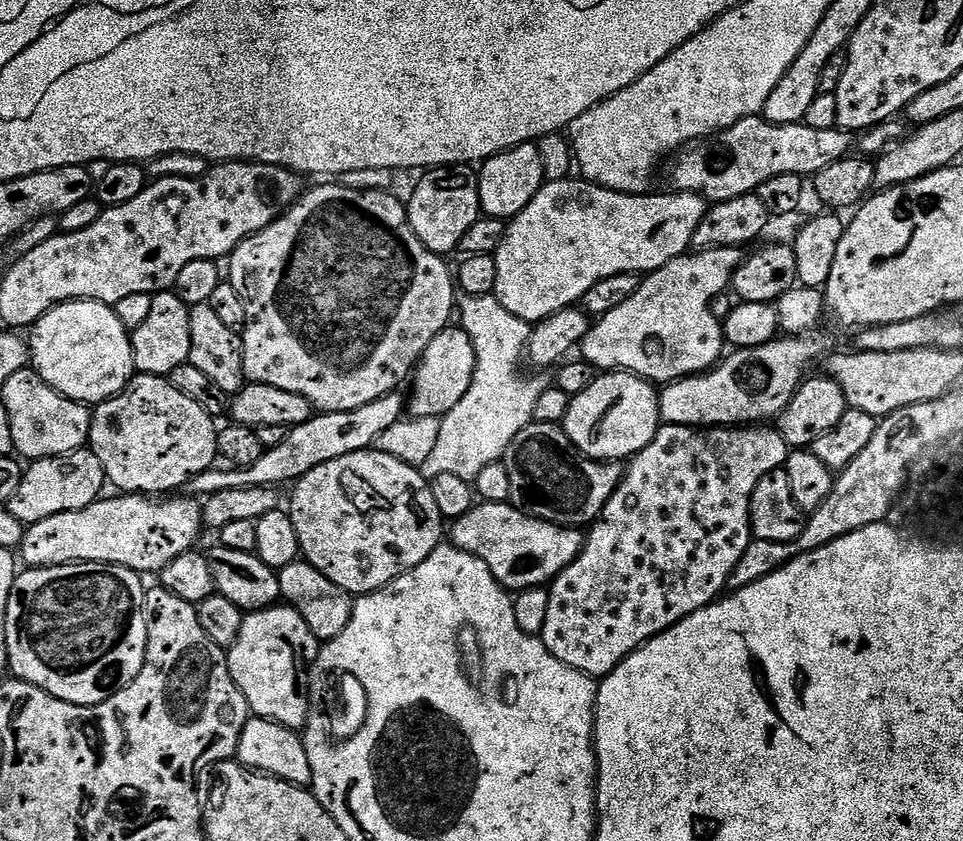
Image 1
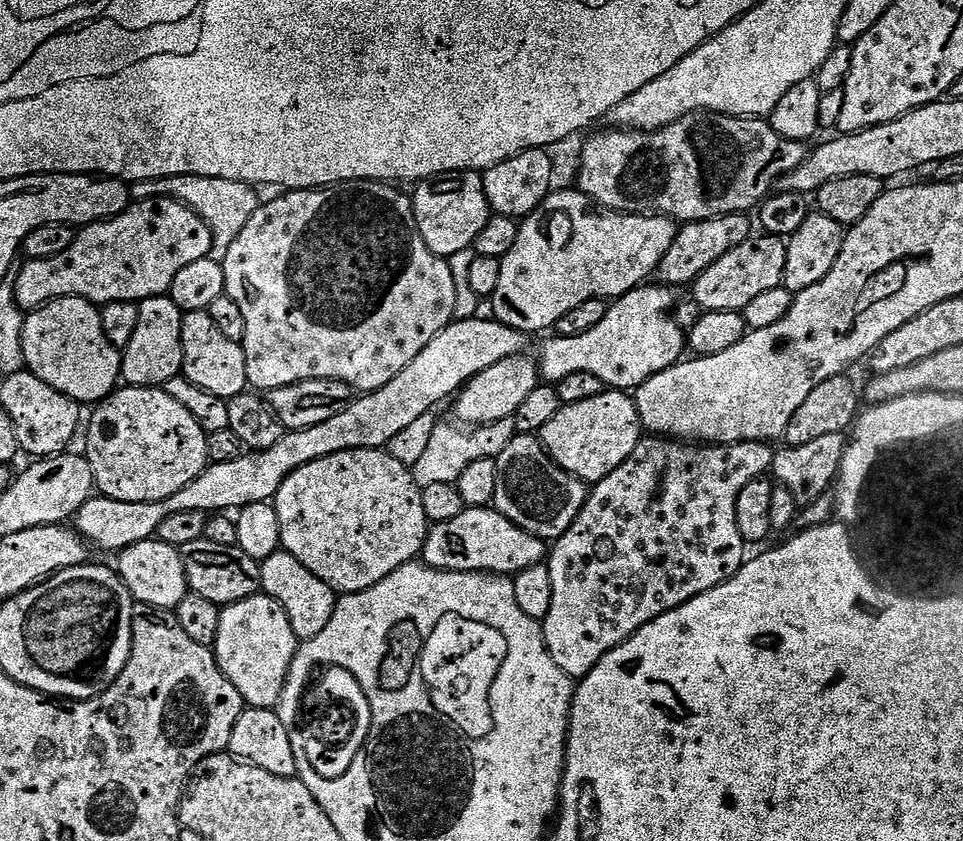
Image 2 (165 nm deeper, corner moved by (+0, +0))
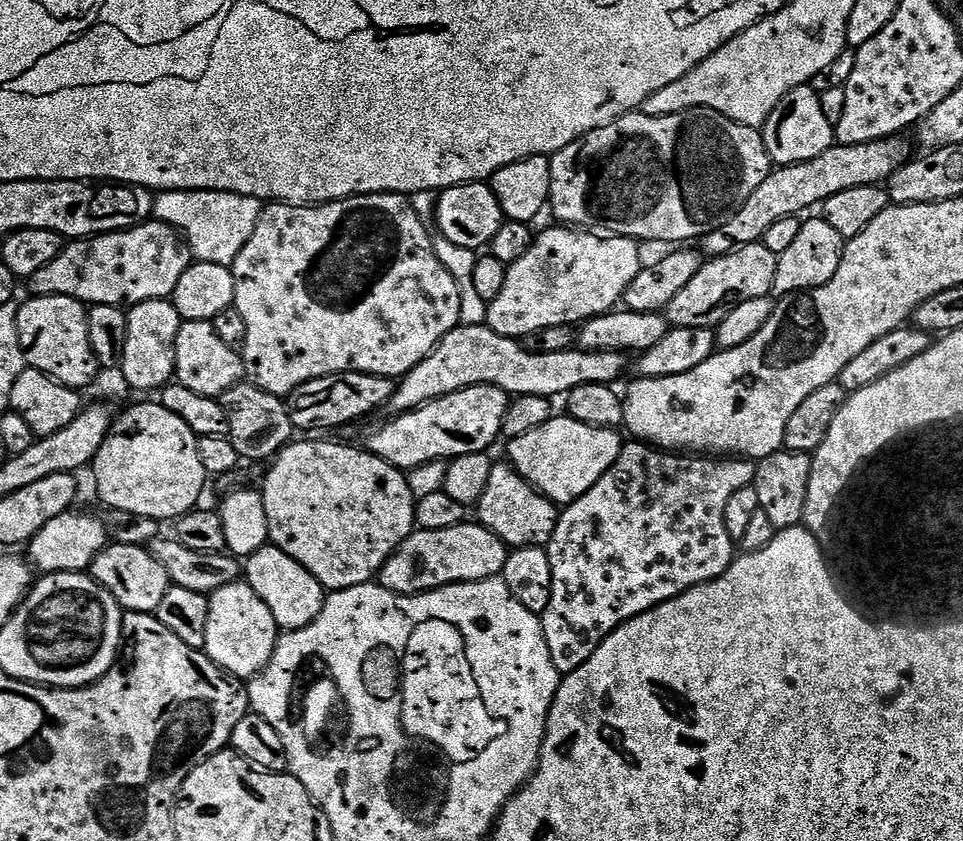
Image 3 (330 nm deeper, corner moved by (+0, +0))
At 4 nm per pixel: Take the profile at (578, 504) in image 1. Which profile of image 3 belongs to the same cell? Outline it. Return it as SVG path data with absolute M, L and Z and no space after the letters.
M507 462L493 463L486 490L474 506L475 519L502 538L509 549L542 548L547 546L554 534L554 526L560 521L561 509L543 496L530 482L521 478Z

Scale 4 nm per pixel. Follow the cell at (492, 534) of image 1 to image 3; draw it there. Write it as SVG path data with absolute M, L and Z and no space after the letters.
M479 522L450 526L450 530L414 530L380 569L378 582L383 588L402 596L432 592L447 584L465 584L485 580L503 573L509 547L498 534L483 528Z

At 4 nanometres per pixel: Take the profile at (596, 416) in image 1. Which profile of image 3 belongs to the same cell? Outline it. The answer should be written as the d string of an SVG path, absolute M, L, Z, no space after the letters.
M567 414L553 415L538 430L529 430L522 438L508 440L507 463L524 480L550 498L557 506L573 504L590 486L614 466L622 447L621 433L615 428L599 428L596 424L578 422Z

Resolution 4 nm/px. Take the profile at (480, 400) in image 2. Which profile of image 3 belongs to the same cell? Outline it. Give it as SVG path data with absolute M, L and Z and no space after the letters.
M479 384L469 388L459 388L454 394L431 400L415 412L401 412L391 417L389 424L384 424L366 443L367 451L373 452L378 458L390 462L401 470L411 470L429 464L435 460L447 462L453 456L474 454L475 452L488 452L496 439L501 439L502 422L506 418L506 410L510 403L508 393L498 386Z

